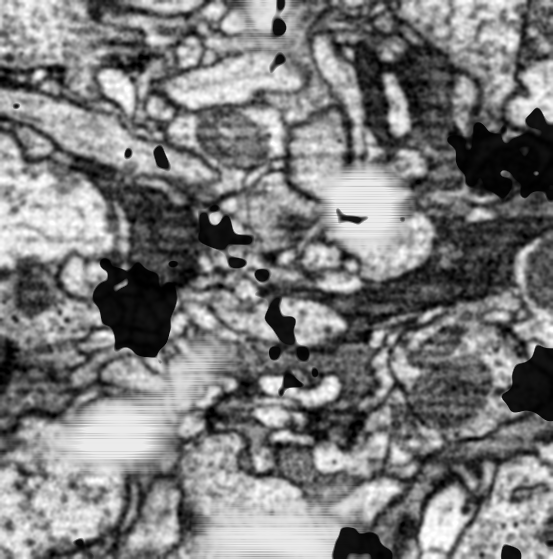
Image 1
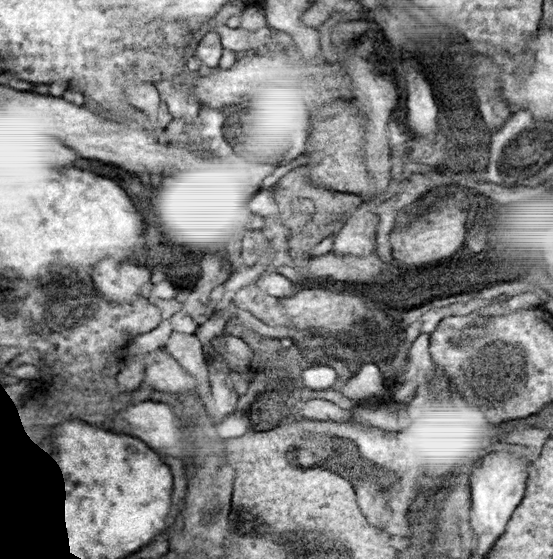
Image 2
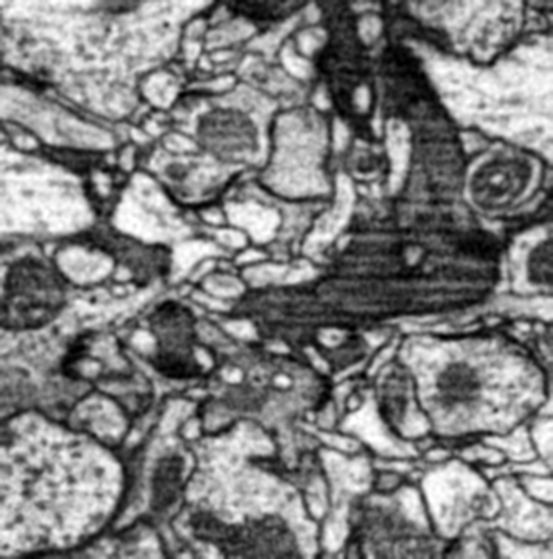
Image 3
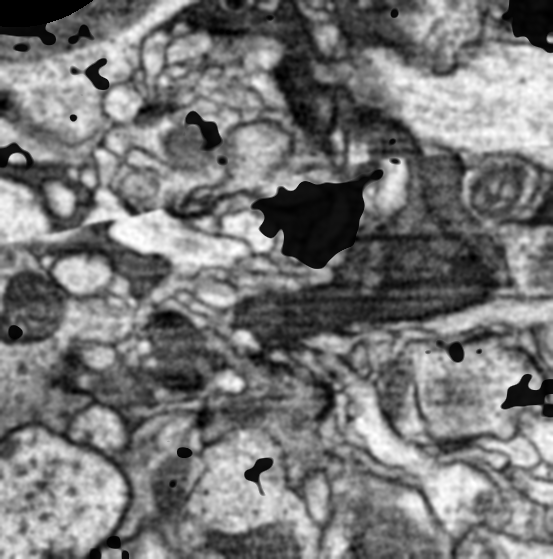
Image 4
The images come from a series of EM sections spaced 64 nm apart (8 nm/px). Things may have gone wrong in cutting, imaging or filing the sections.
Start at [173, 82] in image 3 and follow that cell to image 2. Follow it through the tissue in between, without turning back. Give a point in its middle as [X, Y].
[183, 105]

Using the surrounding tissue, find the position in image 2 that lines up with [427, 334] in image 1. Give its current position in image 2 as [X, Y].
[464, 318]

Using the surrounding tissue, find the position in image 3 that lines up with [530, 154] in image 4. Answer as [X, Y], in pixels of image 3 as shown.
[534, 150]

